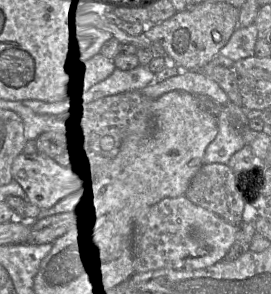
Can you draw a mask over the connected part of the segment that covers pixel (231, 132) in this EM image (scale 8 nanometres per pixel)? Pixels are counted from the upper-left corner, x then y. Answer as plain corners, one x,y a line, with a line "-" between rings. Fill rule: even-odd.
227,110
220,111
215,117
217,134
205,148
202,164
225,164
233,153
245,145

